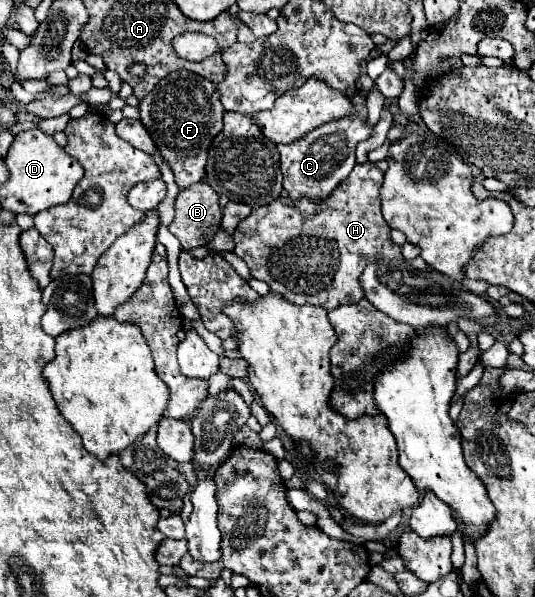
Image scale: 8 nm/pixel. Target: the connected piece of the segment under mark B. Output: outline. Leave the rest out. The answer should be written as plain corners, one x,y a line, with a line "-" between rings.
206,182
180,190
174,210
176,216
168,230
180,240
182,250
206,246
220,228
222,210
218,206
218,194

